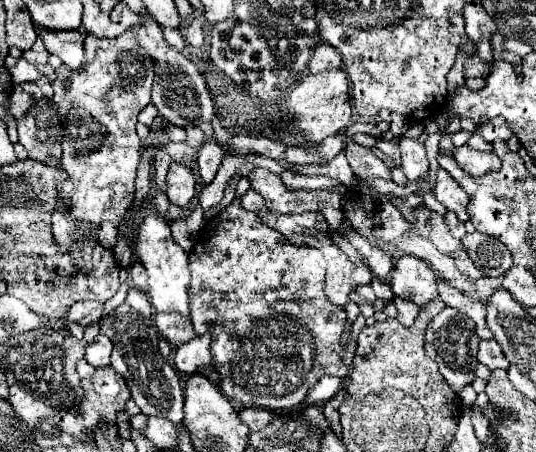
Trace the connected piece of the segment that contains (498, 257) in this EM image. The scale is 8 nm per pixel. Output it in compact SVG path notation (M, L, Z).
M473 232L473 234L465 234L465 238L461 240L469 258L473 260L473 264L485 274L485 276L501 276L505 274L513 260L511 260L511 252L505 248L503 242L499 242L497 238L489 236L489 234L481 234L481 232Z

